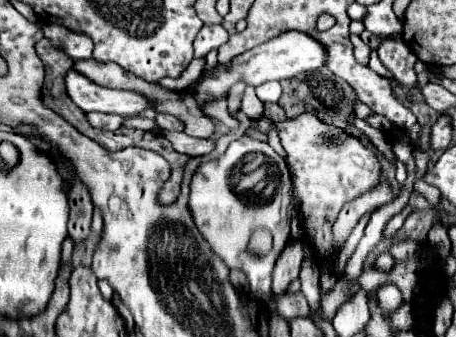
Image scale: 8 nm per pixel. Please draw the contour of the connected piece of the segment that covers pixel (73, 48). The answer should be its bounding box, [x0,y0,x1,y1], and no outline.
[42,23,92,59]

